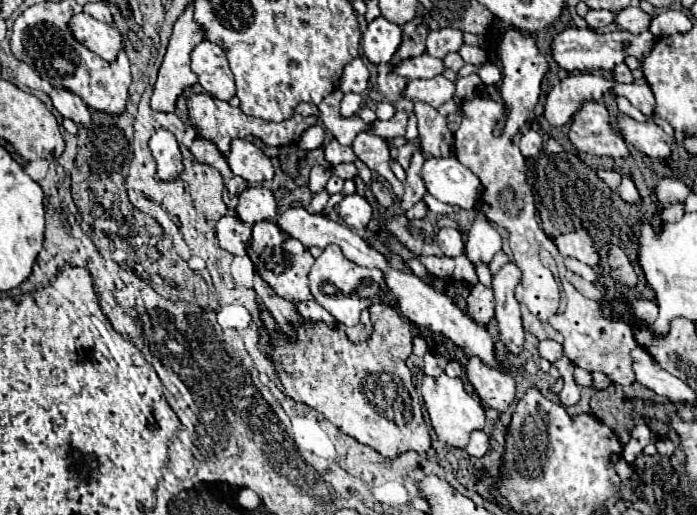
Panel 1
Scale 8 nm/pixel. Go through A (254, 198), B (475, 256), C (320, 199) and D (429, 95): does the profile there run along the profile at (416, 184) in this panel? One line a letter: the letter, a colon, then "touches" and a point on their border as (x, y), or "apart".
A: apart
B: apart
C: apart
D: apart

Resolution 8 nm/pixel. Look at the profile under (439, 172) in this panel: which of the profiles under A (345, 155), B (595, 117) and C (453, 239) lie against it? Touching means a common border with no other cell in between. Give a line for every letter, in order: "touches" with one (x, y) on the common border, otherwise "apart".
A: apart
B: apart
C: apart

